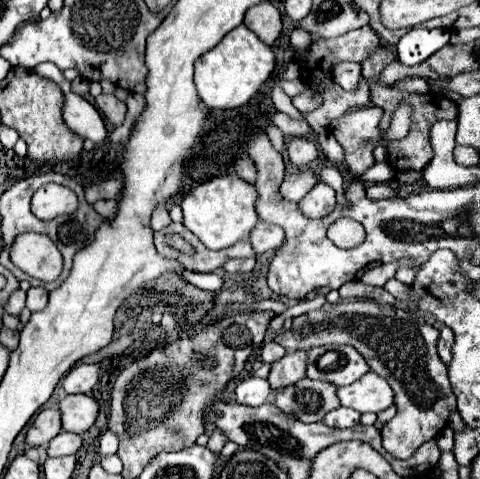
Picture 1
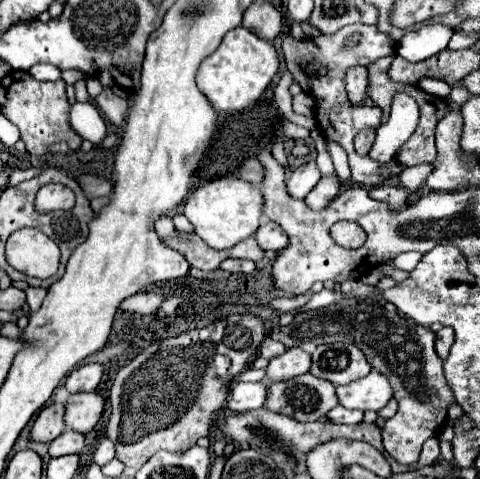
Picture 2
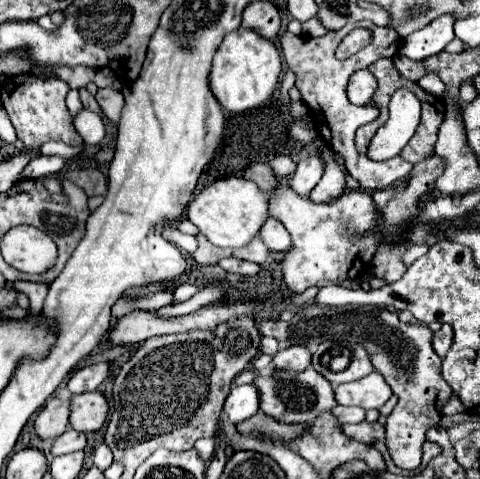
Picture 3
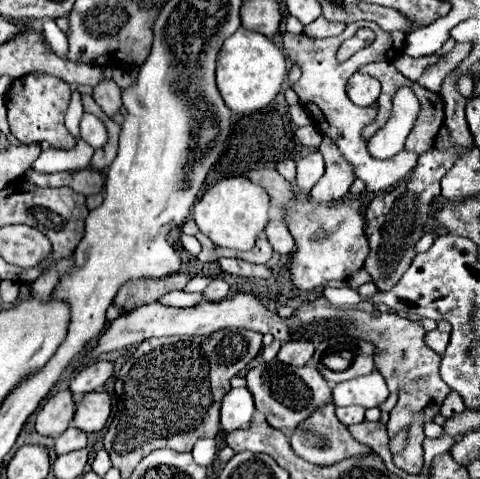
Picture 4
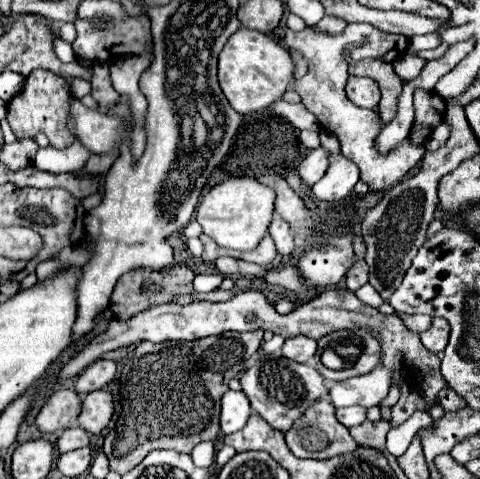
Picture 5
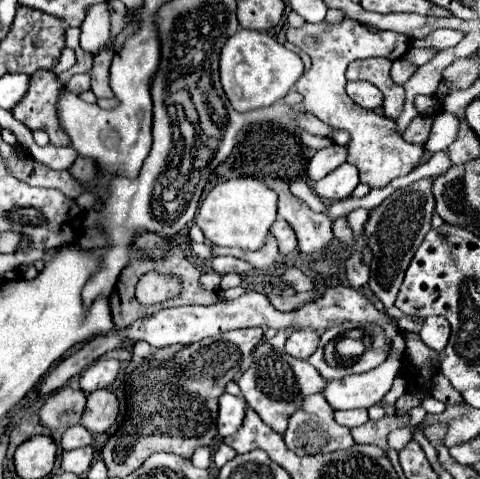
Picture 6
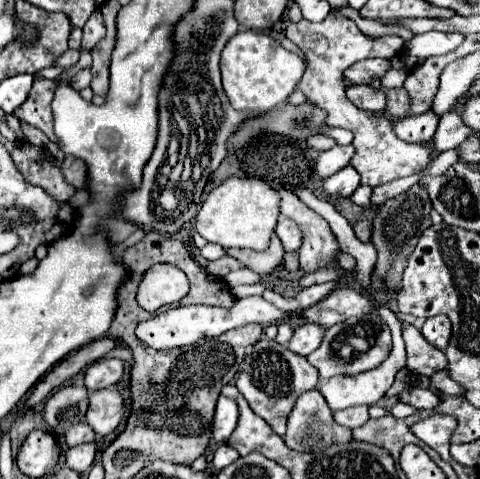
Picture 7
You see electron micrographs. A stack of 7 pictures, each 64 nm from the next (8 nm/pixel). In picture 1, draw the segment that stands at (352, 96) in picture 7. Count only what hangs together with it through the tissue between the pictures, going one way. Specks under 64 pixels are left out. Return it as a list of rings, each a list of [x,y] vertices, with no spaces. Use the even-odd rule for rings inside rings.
[[[344,62],[334,68],[334,78],[344,90],[356,90],[362,78],[362,66],[354,62]]]

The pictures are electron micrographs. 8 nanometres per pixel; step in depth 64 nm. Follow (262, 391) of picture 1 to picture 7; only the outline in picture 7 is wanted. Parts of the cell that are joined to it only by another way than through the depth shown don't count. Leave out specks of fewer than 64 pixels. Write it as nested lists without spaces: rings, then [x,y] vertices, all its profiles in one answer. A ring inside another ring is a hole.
[[[220,396],[214,412],[214,422],[212,422],[212,438],[218,444],[224,444],[230,438],[232,430],[236,428],[236,422],[238,422],[236,402],[232,398]]]

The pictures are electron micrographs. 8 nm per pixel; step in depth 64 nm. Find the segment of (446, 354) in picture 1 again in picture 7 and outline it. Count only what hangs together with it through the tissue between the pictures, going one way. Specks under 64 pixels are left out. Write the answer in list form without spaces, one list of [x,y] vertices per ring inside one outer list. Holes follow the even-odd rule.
[[[444,314],[432,316],[432,318],[428,318],[428,320],[424,322],[424,326],[420,328],[420,332],[422,332],[422,336],[424,336],[430,344],[434,344],[436,348],[444,350],[444,348],[448,346],[450,334],[452,334],[452,322],[450,322]]]

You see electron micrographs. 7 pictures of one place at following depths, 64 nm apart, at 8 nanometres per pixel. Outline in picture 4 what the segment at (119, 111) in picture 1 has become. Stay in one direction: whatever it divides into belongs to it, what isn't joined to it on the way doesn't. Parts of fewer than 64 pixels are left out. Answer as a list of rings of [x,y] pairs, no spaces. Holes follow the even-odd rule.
[[[102,76],[102,80],[94,86],[92,98],[94,98],[96,104],[112,118],[114,114],[118,114],[118,108],[122,106],[120,94],[122,94],[122,90],[120,90],[108,76]]]

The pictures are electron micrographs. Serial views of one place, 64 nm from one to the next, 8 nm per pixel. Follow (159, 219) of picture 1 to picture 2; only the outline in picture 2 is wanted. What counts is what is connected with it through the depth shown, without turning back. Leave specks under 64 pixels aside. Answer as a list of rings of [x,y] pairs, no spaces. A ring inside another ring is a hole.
[[[160,218],[160,220],[156,222],[156,232],[158,232],[158,236],[164,238],[164,240],[178,238],[178,236],[176,236],[176,228],[174,228],[174,224],[172,224],[172,218]]]

